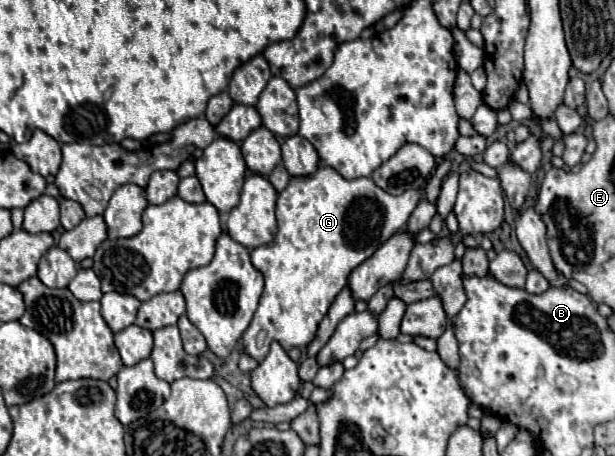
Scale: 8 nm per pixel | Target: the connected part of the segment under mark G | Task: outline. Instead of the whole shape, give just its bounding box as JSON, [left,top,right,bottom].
[241,167,423,361]

